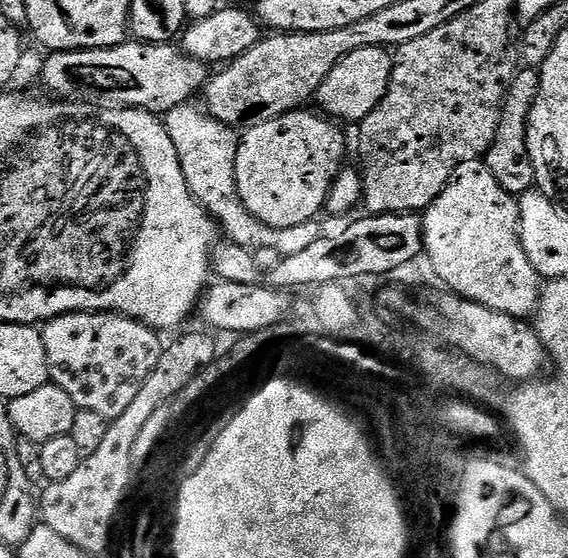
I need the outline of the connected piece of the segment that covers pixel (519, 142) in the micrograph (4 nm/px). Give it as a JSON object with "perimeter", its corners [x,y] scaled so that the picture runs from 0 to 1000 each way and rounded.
{"perimeter":[[[919,118],[905,133],[900,152],[889,168],[889,179],[879,203],[879,228],[871,231],[871,249],[864,253],[864,267],[850,280],[854,294],[864,303],[871,324],[893,339],[905,353],[915,353],[923,342],[940,341],[945,312],[928,267],[928,231],[935,195],[942,188],[942,174],[949,167],[951,133],[940,122]]]}

